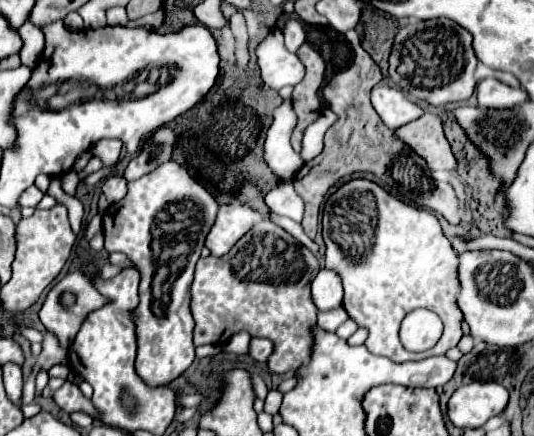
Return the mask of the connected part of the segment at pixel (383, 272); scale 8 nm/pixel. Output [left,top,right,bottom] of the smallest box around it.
[321,179,463,363]

